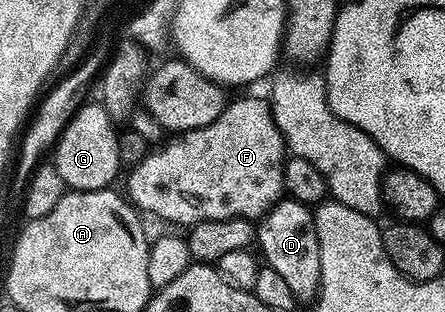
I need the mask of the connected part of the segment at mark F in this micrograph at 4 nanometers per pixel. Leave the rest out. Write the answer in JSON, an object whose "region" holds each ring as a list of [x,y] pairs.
{"region":[[[243,96],[240,100],[235,100],[224,107],[223,113],[220,114],[213,122],[209,122],[209,126],[201,126],[194,128],[188,132],[178,133],[174,138],[168,139],[162,146],[156,147],[154,150],[148,151],[139,164],[130,169],[131,177],[127,180],[126,195],[129,197],[136,209],[142,210],[144,213],[156,212],[163,220],[168,220],[171,224],[184,224],[190,226],[200,224],[206,220],[228,220],[234,216],[241,217],[242,220],[252,222],[258,221],[266,214],[274,204],[279,203],[284,195],[285,189],[283,186],[283,166],[285,163],[285,145],[283,143],[283,135],[277,126],[277,122],[271,113],[270,103],[266,99],[263,100],[259,96]]]}

